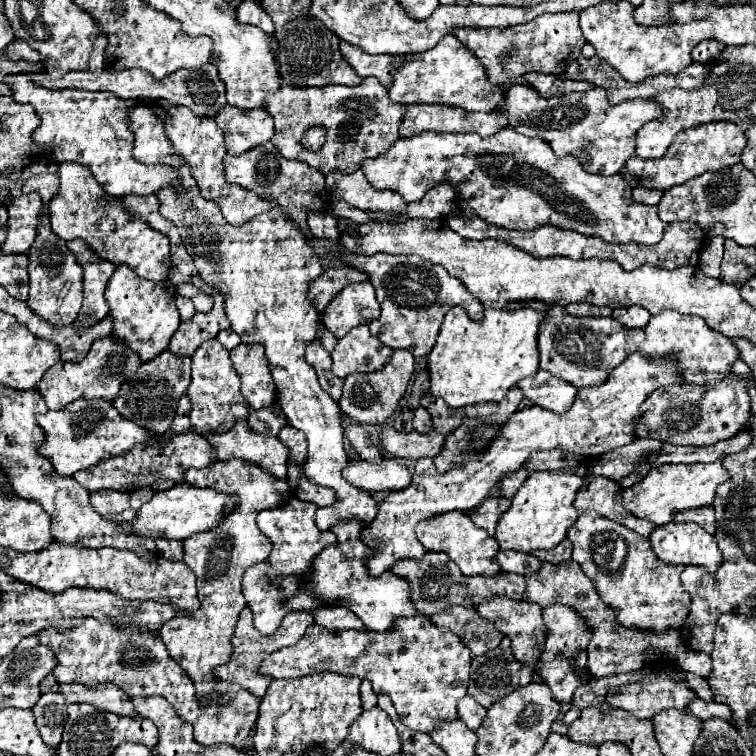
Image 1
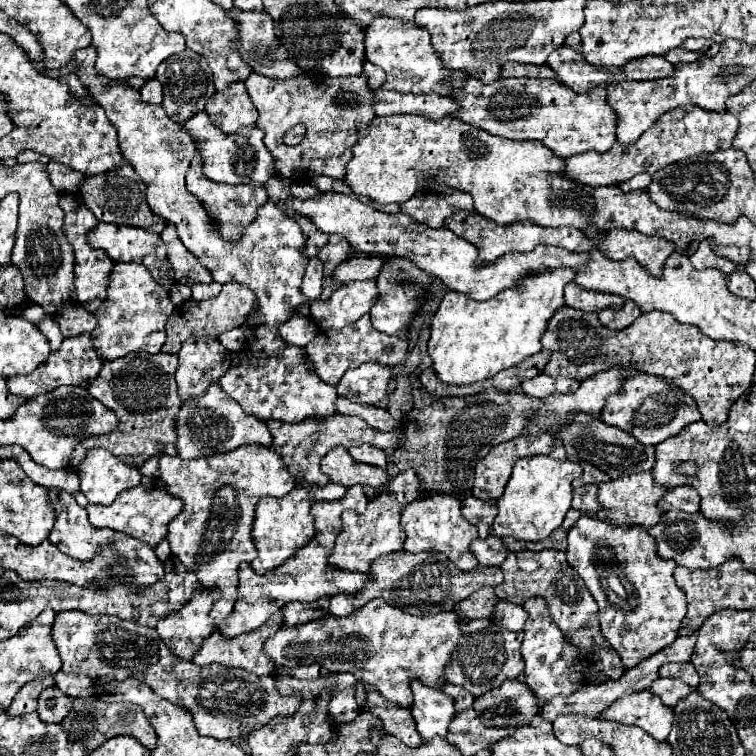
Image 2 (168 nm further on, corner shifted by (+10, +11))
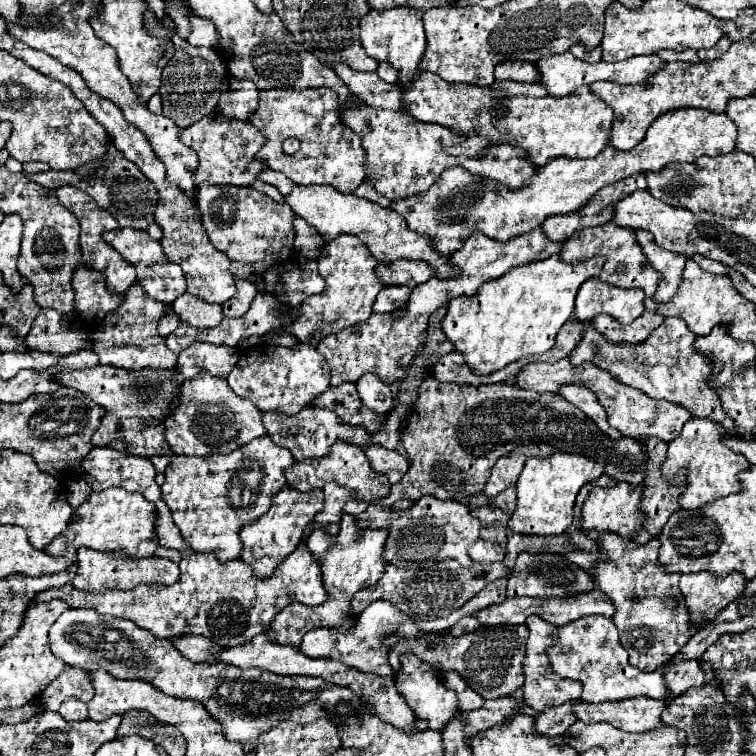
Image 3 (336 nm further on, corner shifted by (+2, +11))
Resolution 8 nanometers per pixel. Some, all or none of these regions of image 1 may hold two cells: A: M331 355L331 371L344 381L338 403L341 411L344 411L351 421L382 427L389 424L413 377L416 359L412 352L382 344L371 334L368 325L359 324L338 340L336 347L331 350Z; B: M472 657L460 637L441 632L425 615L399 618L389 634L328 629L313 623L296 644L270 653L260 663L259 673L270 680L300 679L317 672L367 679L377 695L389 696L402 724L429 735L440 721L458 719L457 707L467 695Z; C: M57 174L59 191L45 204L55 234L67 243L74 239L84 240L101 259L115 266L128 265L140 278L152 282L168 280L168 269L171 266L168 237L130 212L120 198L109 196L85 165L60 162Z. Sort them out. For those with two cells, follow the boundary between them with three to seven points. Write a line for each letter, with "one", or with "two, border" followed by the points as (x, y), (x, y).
A: two, border (393, 349), (390, 357), (380, 368), (366, 372), (356, 371), (343, 379)
B: one
C: one

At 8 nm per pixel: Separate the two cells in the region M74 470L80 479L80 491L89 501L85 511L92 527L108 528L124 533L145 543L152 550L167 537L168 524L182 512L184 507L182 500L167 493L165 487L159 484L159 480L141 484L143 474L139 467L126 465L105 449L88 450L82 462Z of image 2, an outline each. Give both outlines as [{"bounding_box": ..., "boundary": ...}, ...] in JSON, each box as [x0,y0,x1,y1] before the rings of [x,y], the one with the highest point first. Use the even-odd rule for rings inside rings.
[{"bounding_box":[74,448,142,505],"boundary":[[[101,448],[88,450],[74,469],[80,479],[80,491],[89,503],[110,505],[126,489],[141,484],[142,472],[120,461],[110,451]]]},{"bounding_box":[85,479,184,550],"boundary":[[[155,479],[152,483],[140,484],[122,491],[110,505],[88,503],[85,511],[89,517],[89,523],[95,529],[108,528],[124,533],[154,550],[162,539],[167,537],[168,524],[182,512],[182,507],[184,507],[182,500],[172,497],[170,493],[167,493],[165,487],[159,484],[159,480]]]}]

